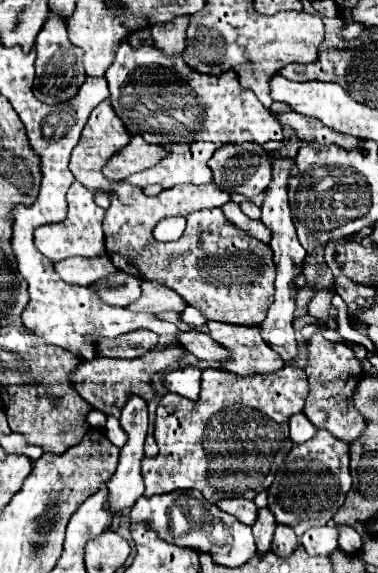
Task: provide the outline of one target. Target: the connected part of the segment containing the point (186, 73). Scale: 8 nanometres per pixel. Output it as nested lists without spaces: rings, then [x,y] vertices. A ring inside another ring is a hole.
[[[122,40],[118,44],[118,50],[114,52],[114,62],[106,70],[108,90],[110,90],[110,104],[116,112],[116,116],[124,122],[130,136],[142,136],[148,144],[162,146],[168,150],[160,162],[148,170],[142,170],[138,174],[128,176],[124,182],[134,184],[138,188],[144,188],[146,184],[160,184],[164,188],[172,188],[178,184],[210,184],[212,182],[212,170],[208,168],[210,154],[214,154],[216,148],[220,148],[224,142],[258,142],[266,144],[270,140],[282,140],[282,126],[276,120],[276,116],[264,108],[264,104],[256,98],[256,94],[248,88],[244,88],[238,82],[238,74],[234,70],[226,70],[222,74],[204,74],[198,70],[192,70],[184,60],[182,54],[166,56],[164,52],[158,52],[154,44],[142,44],[140,48],[134,48],[128,40]]]

